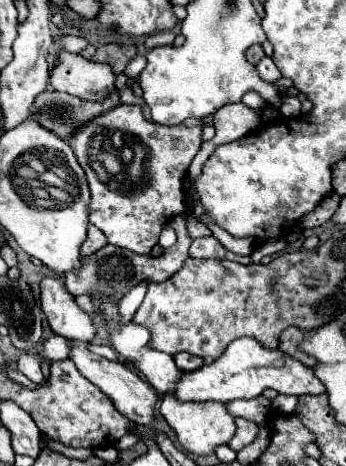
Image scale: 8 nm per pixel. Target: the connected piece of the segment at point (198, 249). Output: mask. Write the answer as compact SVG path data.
M207 236L207 238L197 238L191 244L191 258L227 258L239 264L249 264L251 258L249 256L237 256L233 252L229 252L227 248L221 246L221 242L215 236Z

